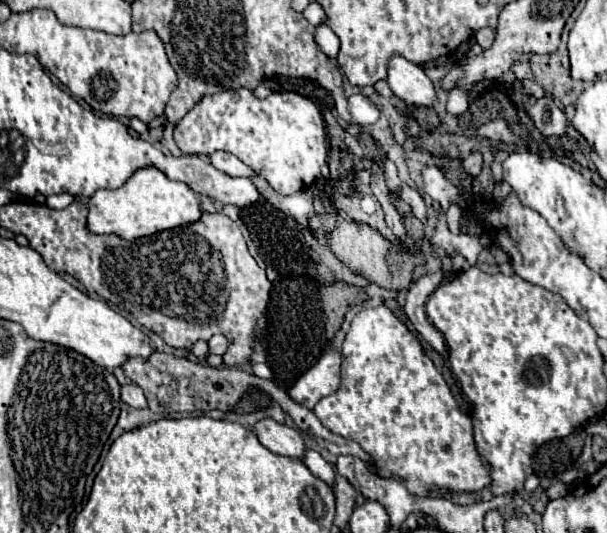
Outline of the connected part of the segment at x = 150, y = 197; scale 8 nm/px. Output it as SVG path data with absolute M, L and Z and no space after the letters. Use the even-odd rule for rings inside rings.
M156 166L136 170L124 186L116 190L98 190L88 202L88 228L94 234L116 234L124 240L136 240L162 230L188 226L200 220L202 208L198 194L184 182L170 180Z

